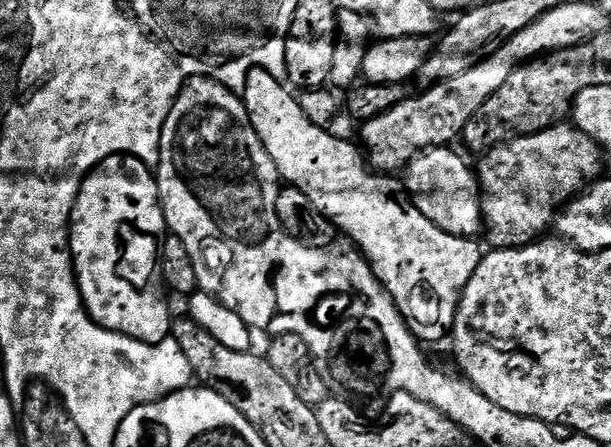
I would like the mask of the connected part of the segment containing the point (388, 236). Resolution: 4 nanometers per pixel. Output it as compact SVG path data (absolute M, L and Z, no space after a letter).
M252 68L247 75L241 99L253 122L253 130L257 130L280 177L290 187L301 190L301 194L309 198L311 205L322 216L329 217L335 223L340 233L347 235L348 232L351 235L352 242L360 248L356 249L370 264L373 274L383 284L383 289L395 299L403 321L407 324L407 329L415 335L415 339L427 346L438 340L446 341L455 326L463 291L469 286L469 278L473 278L477 266L484 258L484 249L479 249L480 241L445 234L445 230L433 226L433 222L429 222L429 218L425 218L425 214L417 210L404 185L394 180L394 175L372 170L364 153L358 147L355 149L351 140L333 138L333 134L325 134L321 126L313 126L313 122L305 118L305 110L301 110L296 93L280 77L269 74L264 68Z

